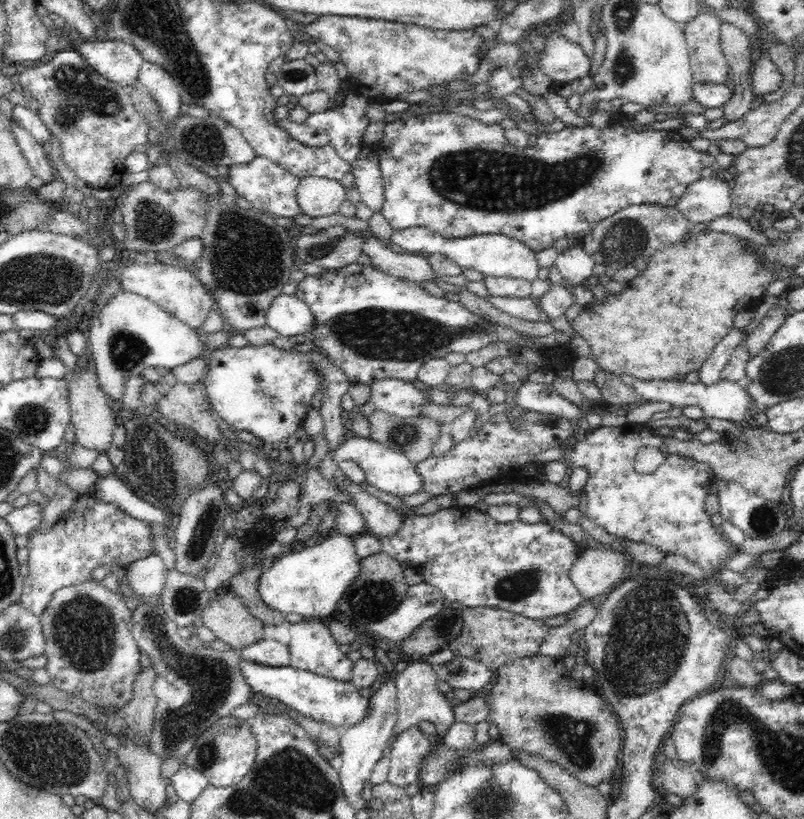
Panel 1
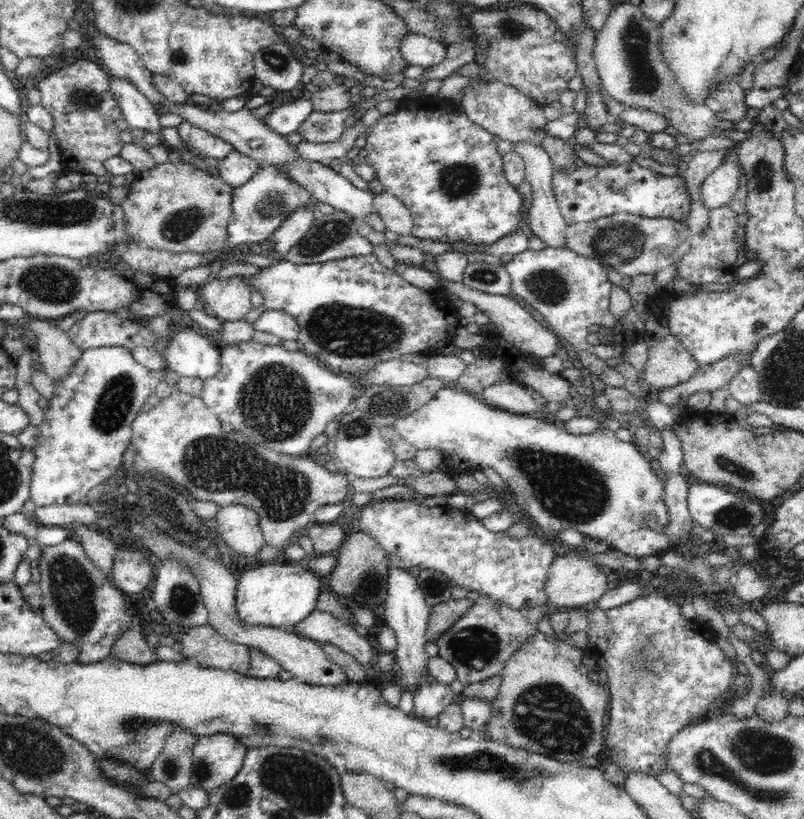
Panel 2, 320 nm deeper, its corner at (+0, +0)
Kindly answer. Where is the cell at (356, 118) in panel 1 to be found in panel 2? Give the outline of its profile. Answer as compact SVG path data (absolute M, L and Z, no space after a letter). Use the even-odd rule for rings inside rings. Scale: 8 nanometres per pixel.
M305 94L295 101L283 103L261 120L270 130L282 136L289 135L300 126L303 120L314 110L312 101Z

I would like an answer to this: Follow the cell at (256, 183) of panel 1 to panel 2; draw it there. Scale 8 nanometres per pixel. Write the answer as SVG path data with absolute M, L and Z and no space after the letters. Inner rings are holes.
M238 150L230 152L228 156L220 159L218 170L215 171L226 184L233 189L245 185L249 178L259 169L255 160L241 154Z

